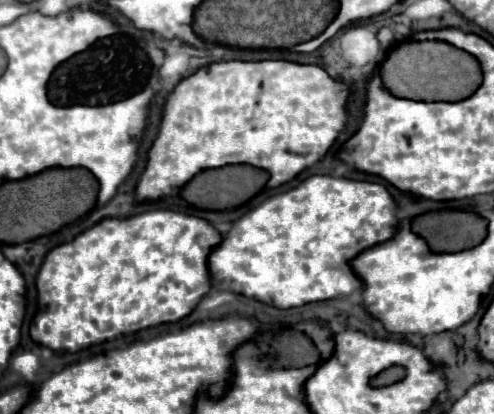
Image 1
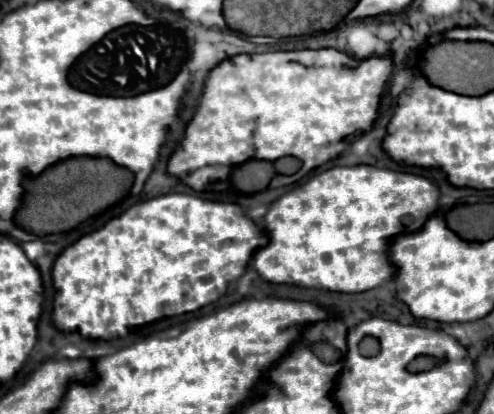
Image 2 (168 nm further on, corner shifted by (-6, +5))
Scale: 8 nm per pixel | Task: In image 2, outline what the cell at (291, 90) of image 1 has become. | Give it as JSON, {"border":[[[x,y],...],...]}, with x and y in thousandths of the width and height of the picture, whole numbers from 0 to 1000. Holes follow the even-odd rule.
{"border":[[[615,118],[615,123],[547,123],[526,133],[474,133],[437,157],[401,234],[401,263],[381,292],[364,350],[340,384],[340,423],[364,432],[372,447],[405,461],[409,452],[453,437],[474,399],[502,384],[559,389],[591,374],[611,389],[603,428],[684,379],[713,326],[745,316],[765,283],[765,244],[777,225],[781,196],[794,176],[785,138],[753,138],[721,147],[680,118]]]}

